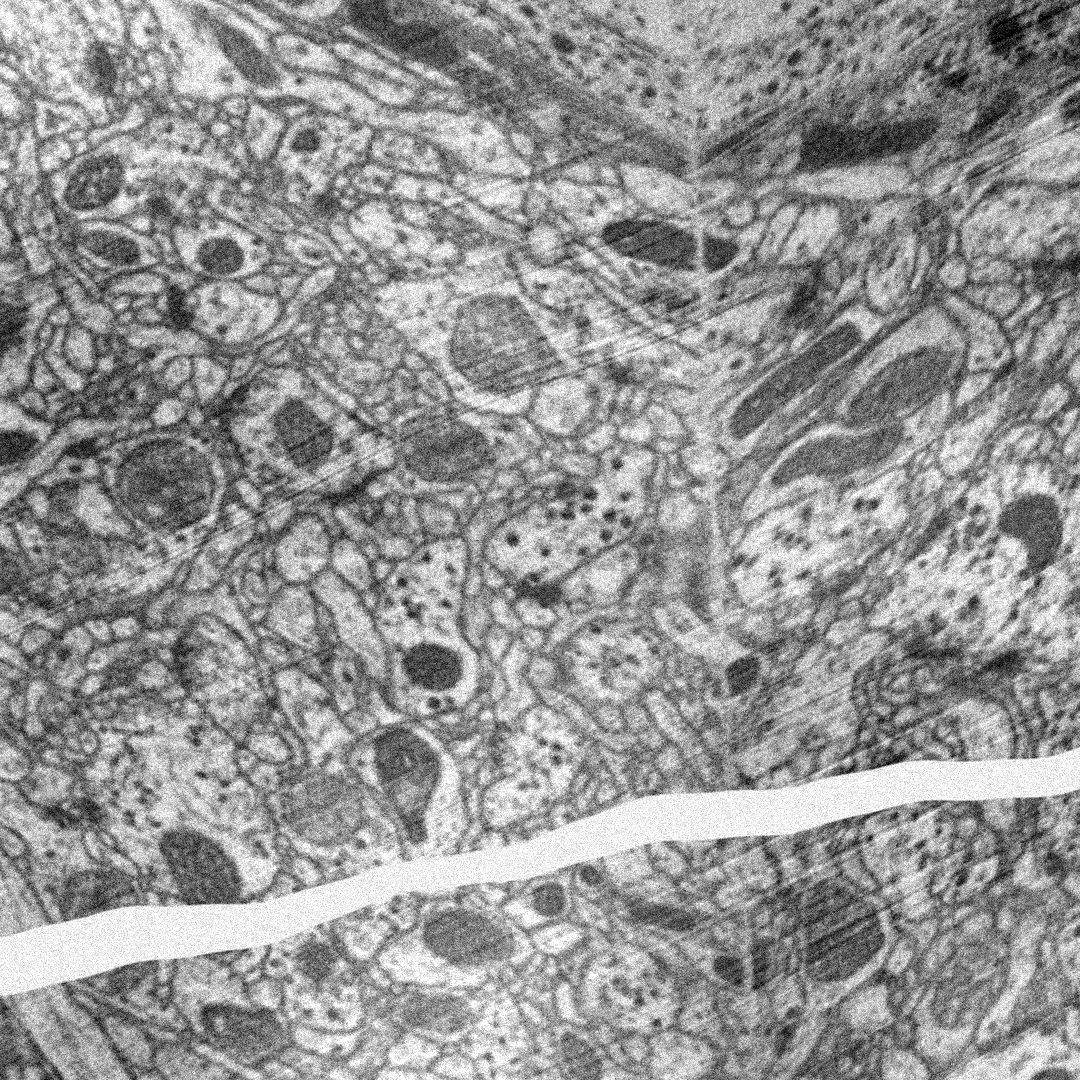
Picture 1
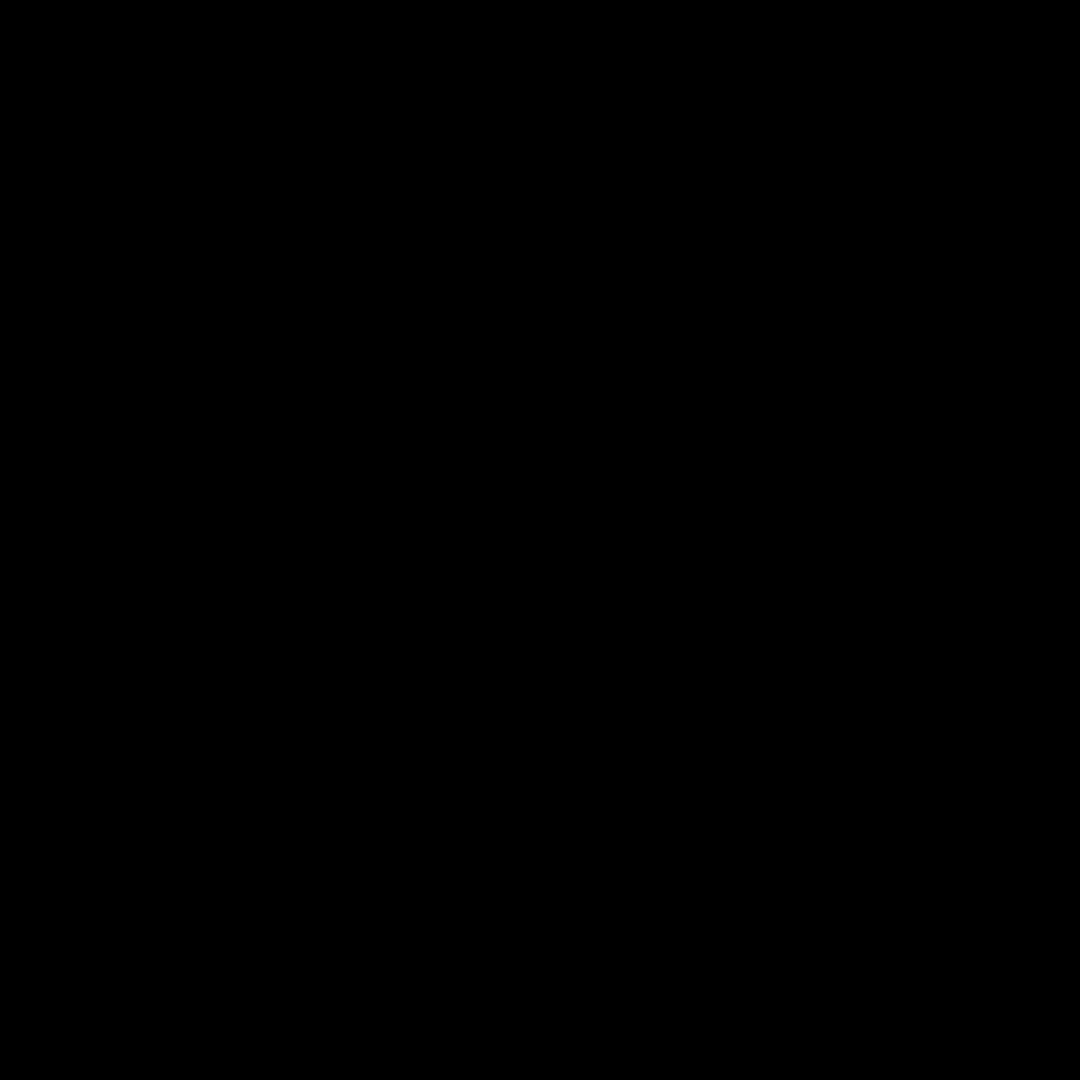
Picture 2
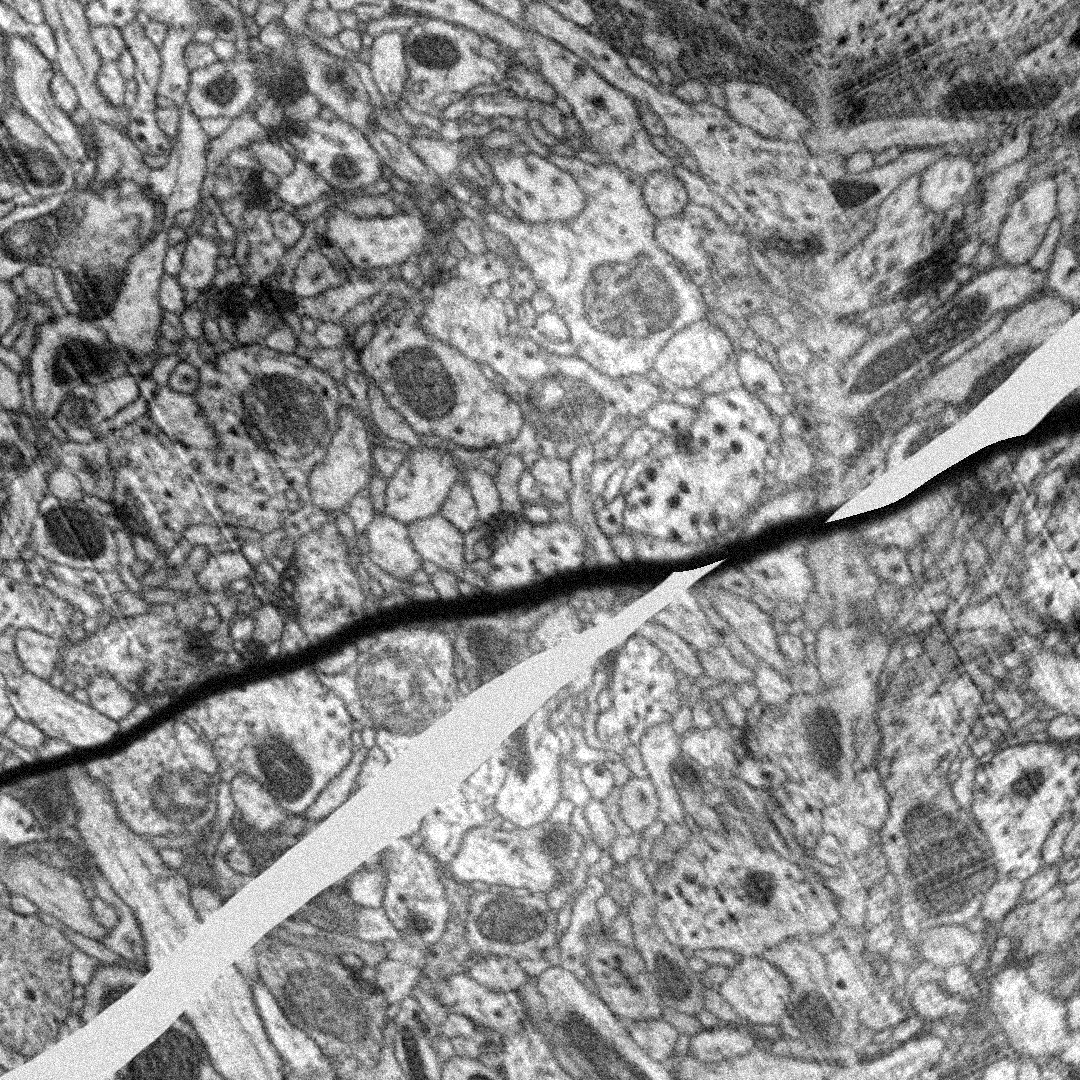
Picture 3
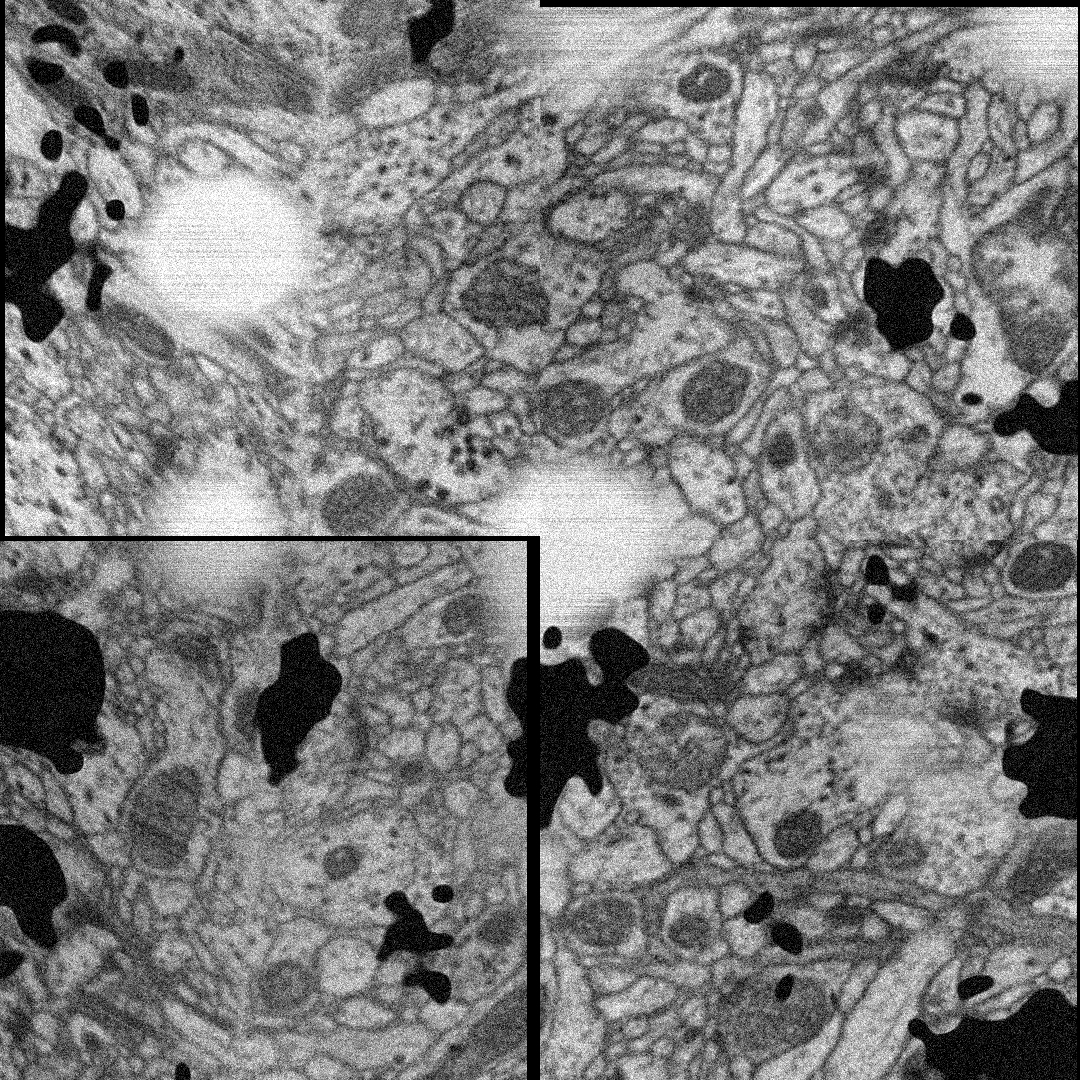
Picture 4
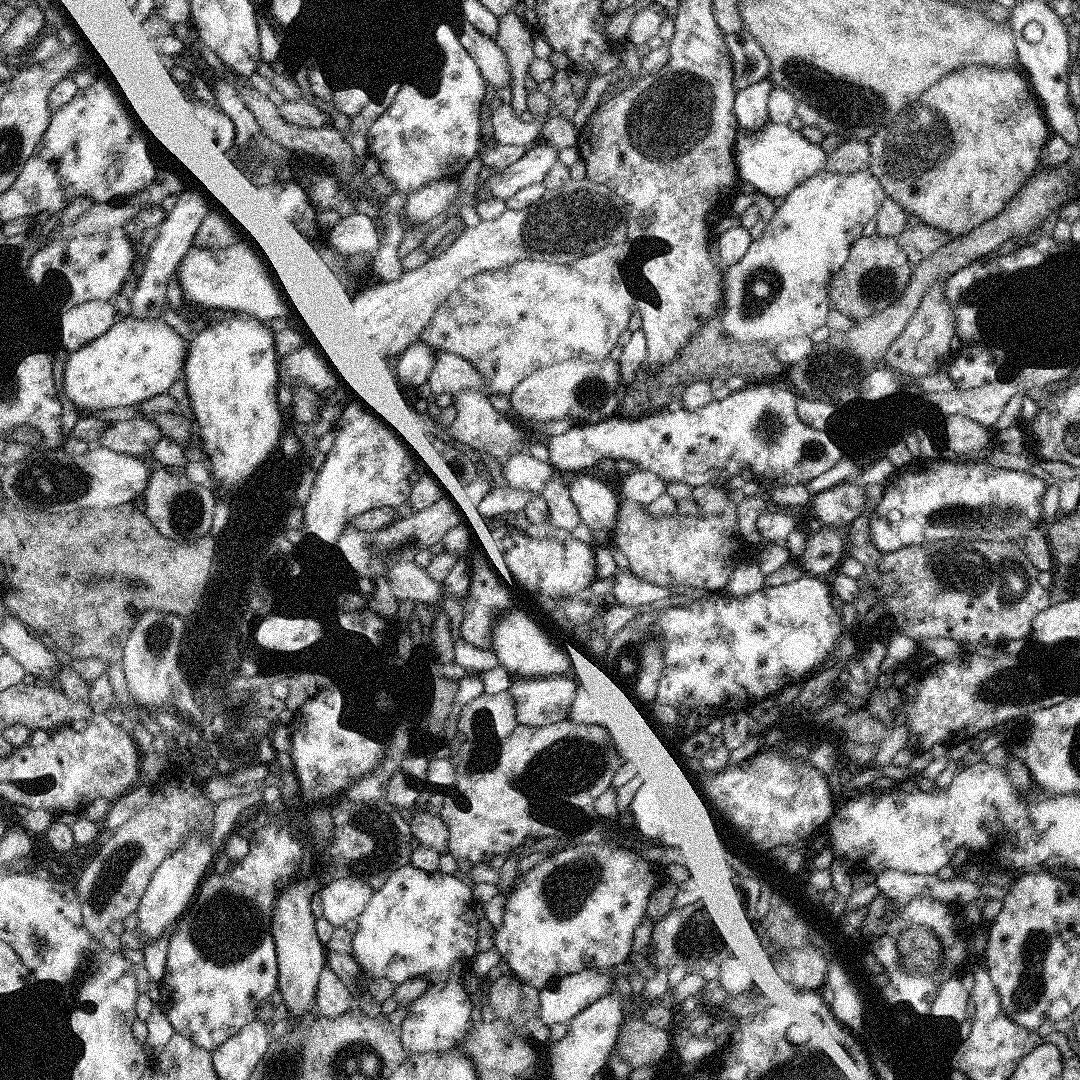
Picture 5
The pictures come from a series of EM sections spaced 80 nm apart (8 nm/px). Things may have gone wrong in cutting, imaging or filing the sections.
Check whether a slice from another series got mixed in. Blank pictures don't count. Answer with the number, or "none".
5

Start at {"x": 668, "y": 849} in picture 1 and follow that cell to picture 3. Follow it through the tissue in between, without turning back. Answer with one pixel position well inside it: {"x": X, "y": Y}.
{"x": 754, "y": 772}

